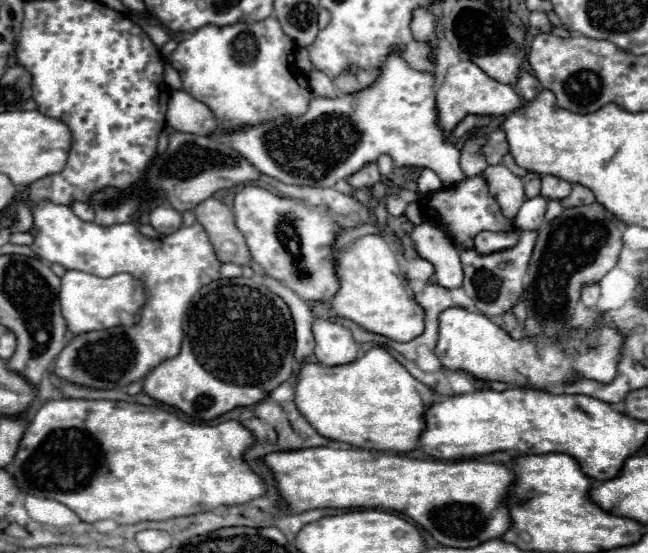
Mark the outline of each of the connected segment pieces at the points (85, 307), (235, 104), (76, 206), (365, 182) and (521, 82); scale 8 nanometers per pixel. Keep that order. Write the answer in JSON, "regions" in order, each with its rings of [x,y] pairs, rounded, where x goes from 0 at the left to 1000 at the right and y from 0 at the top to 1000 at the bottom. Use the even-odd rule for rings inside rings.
{"regions":[[[[102,488],[102,495],[96,499],[93,550],[105,593],[114,604],[130,604],[142,597],[185,590],[185,575],[191,564],[210,568],[219,550],[225,550],[225,517],[213,503],[191,492],[176,495],[170,503],[154,503],[123,488]]],[[[417,29],[404,40],[389,40],[389,43],[386,40],[364,40],[352,47],[321,43],[306,58],[293,61],[287,72],[281,72],[262,105],[265,105],[265,119],[281,137],[281,159],[293,166],[302,181],[324,192],[324,199],[333,206],[340,235],[361,235],[389,224],[404,224],[429,210],[463,210],[472,203],[475,184],[481,181],[485,170],[472,152],[472,141],[463,130],[457,141],[457,134],[448,123],[451,87],[454,76],[448,72],[448,65],[441,65],[429,36]]],[[[117,363],[110,371],[113,383],[130,400],[145,398],[145,382],[134,367]]],[[[580,293],[577,297],[565,297],[565,304],[556,304],[552,311],[546,311],[546,318],[537,318],[534,329],[546,340],[562,340],[562,336],[577,336],[580,329],[586,329],[586,311]]],[[[809,127],[802,130],[802,137],[799,137],[793,159],[796,159],[796,166],[799,166],[812,184],[824,181],[824,174],[830,174],[830,166],[836,163],[833,148],[830,148],[818,130],[809,130]]]]}

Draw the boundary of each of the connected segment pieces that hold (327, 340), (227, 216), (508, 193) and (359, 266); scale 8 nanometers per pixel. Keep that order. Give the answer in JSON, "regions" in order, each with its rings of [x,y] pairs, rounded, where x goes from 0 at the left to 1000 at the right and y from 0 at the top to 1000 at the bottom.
{"regions":[[[[488,575],[481,586],[488,629],[485,640],[494,658],[500,662],[522,662],[537,658],[552,647],[556,622],[543,611],[543,600],[503,575]]],[[[318,358],[299,376],[299,383],[306,401],[315,409],[340,474],[358,474],[370,481],[386,474],[386,456],[377,427],[361,409],[358,376],[352,376],[336,358]]],[[[753,300],[747,322],[756,333],[756,351],[769,362],[778,391],[793,394],[809,369],[809,325],[793,318],[781,300]]],[[[559,427],[534,445],[519,467],[525,524],[509,546],[519,571],[537,575],[559,593],[599,608],[611,618],[633,618],[651,604],[657,568],[639,542],[639,528],[617,488],[617,474],[593,427]]]]}

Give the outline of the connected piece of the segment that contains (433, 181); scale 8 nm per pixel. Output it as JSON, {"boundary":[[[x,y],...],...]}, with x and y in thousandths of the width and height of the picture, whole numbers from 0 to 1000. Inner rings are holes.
{"boundary":[[[654,304],[651,315],[645,318],[645,347],[648,351],[664,351],[682,340],[682,325],[676,322],[676,315],[664,304]]]}

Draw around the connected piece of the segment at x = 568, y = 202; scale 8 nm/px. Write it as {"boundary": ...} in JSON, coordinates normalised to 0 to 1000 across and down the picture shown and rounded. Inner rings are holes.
{"boundary":[[[886,333],[883,336],[883,351],[877,358],[867,362],[870,376],[886,376],[886,373],[898,373],[898,369],[914,369],[920,362],[920,354],[898,333]]]}

